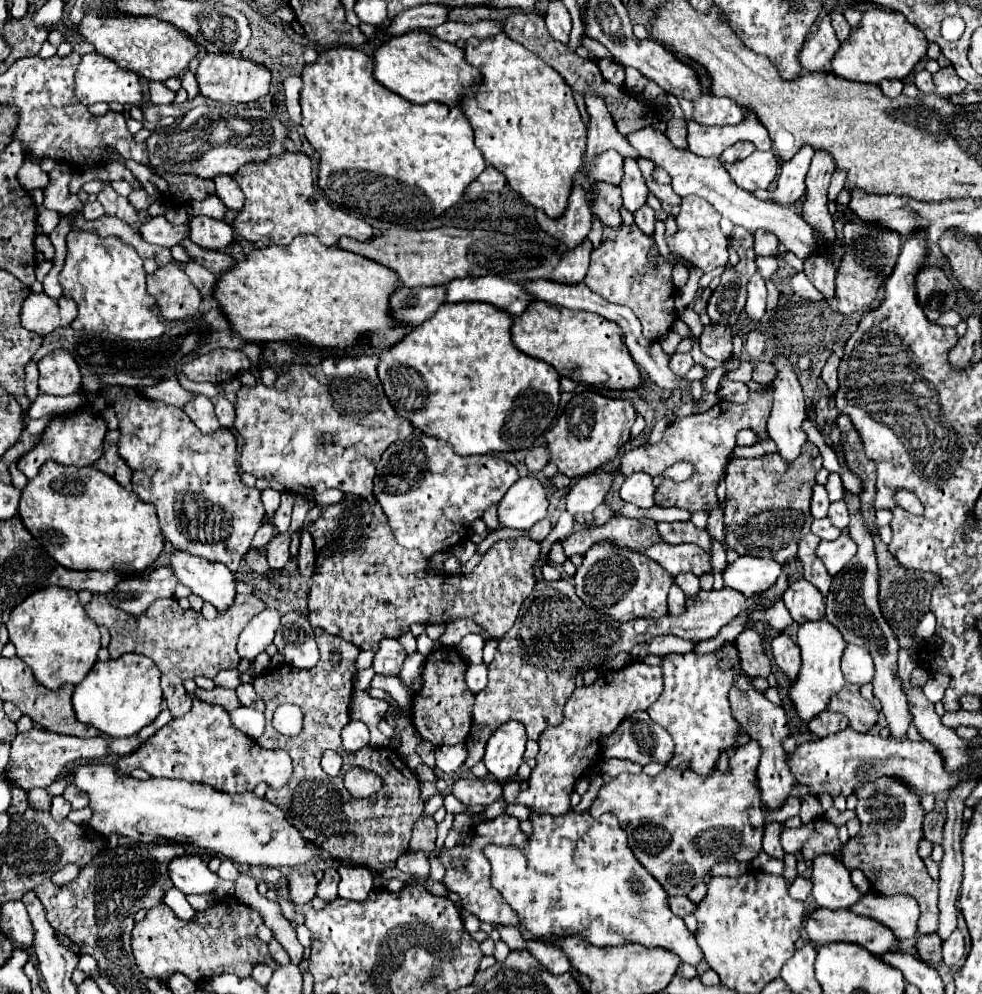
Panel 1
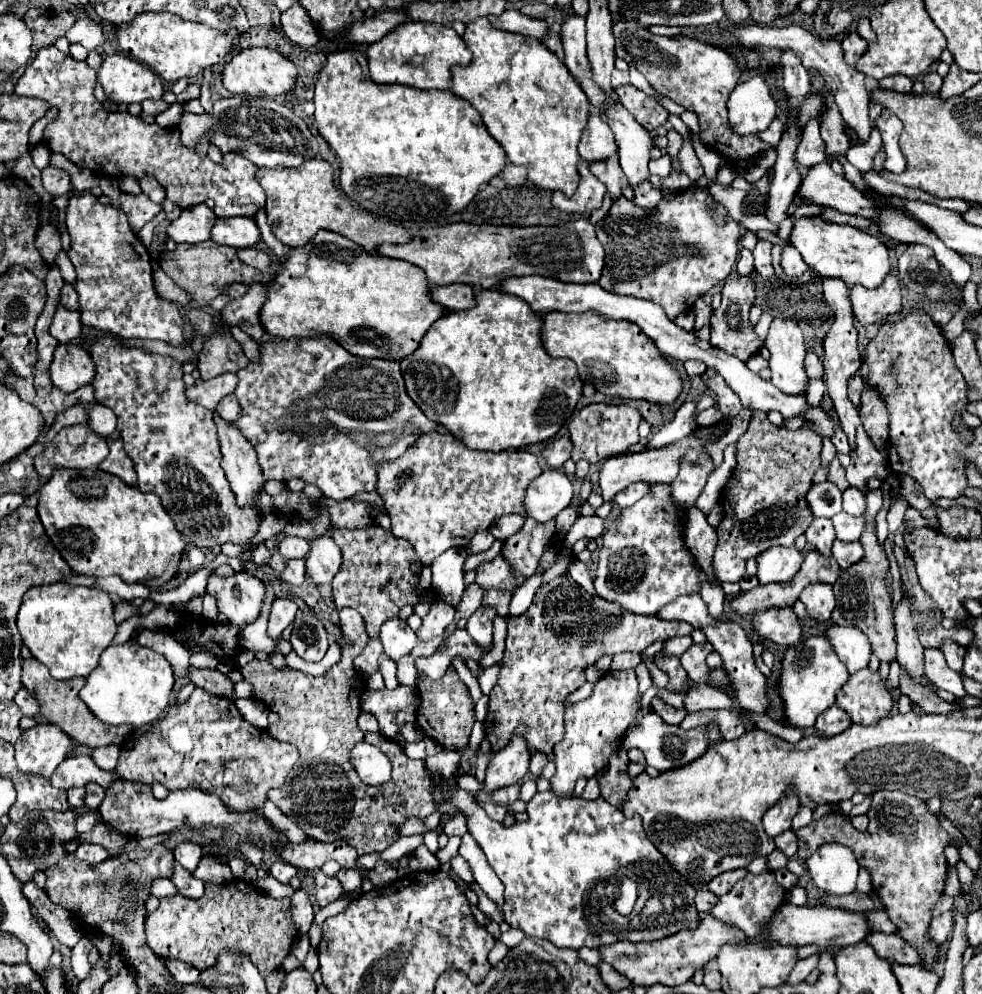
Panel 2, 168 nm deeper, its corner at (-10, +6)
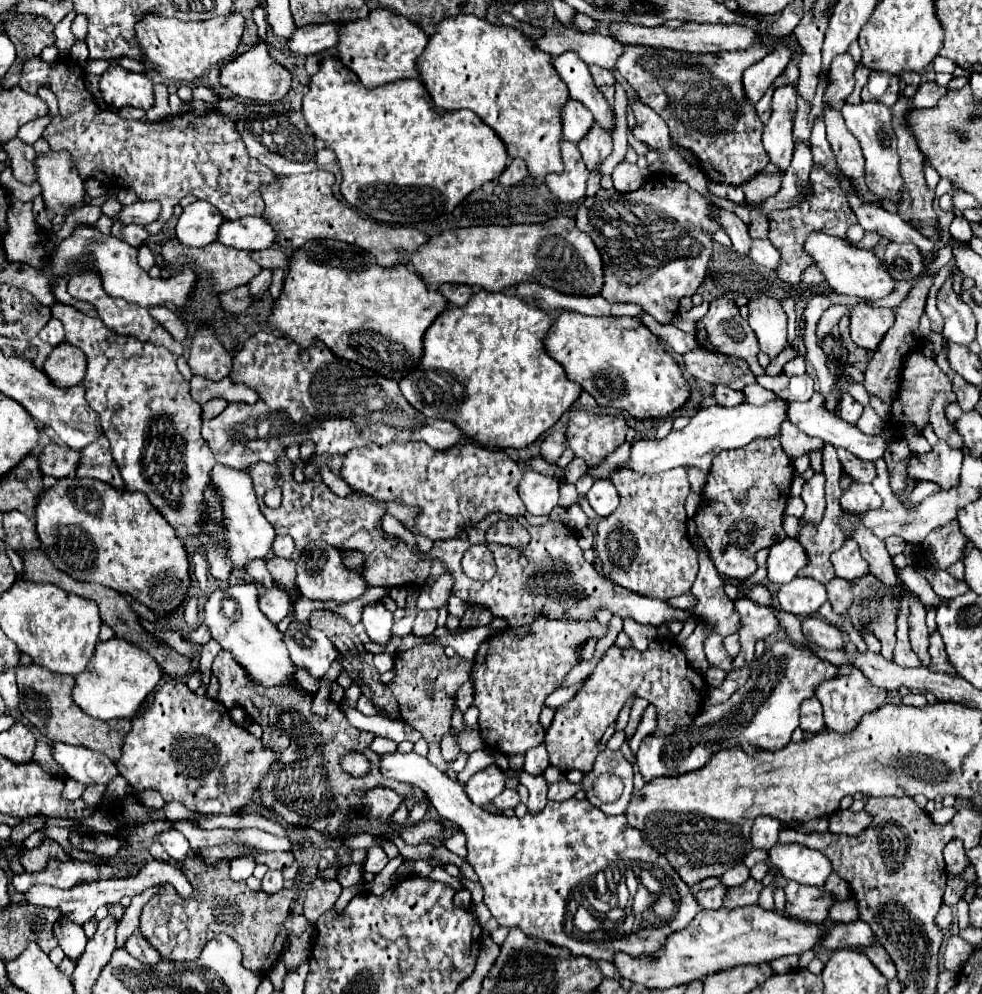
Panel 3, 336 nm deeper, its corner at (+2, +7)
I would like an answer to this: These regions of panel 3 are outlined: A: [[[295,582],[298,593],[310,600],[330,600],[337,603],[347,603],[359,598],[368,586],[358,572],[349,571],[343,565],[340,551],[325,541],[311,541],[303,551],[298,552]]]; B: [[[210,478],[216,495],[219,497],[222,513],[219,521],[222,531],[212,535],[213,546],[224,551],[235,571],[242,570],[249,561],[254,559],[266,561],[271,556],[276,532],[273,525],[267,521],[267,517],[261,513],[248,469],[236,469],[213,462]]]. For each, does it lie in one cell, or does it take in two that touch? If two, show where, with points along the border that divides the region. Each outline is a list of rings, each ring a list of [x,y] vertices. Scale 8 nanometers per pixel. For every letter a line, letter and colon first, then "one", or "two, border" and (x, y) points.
A: one
B: one

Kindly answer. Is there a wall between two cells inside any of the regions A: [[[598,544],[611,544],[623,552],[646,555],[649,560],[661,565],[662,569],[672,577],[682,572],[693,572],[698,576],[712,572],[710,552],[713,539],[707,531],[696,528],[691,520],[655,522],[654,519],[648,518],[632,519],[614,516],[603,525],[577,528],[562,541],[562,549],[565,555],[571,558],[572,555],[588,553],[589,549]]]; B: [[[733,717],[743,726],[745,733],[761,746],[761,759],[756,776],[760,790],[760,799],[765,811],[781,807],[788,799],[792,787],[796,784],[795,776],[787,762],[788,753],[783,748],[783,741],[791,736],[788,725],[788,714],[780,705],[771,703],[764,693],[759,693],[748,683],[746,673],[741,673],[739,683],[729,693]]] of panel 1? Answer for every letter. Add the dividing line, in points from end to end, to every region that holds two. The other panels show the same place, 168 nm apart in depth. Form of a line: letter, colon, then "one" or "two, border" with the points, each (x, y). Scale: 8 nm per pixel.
A: two, border (657, 522), (656, 529), (658, 534), (666, 542), (672, 544), (690, 542), (710, 551)
B: one

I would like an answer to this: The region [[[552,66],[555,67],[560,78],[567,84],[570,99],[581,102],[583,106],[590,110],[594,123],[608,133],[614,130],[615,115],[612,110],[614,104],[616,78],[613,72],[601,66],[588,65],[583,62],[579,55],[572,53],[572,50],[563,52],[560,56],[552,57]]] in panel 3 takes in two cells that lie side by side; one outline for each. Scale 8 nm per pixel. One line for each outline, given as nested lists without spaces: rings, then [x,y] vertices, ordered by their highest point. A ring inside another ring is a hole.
[[[568,50],[560,56],[552,57],[552,66],[567,84],[570,99],[581,102],[590,110],[594,123],[603,131],[612,133],[616,124],[614,111],[593,81],[588,64],[572,50]]]
[[[588,65],[588,67],[589,73],[593,77],[593,81],[595,81],[596,86],[599,87],[604,98],[609,101],[609,105],[613,109],[616,82],[613,72],[611,72],[611,70],[601,68],[601,66]]]

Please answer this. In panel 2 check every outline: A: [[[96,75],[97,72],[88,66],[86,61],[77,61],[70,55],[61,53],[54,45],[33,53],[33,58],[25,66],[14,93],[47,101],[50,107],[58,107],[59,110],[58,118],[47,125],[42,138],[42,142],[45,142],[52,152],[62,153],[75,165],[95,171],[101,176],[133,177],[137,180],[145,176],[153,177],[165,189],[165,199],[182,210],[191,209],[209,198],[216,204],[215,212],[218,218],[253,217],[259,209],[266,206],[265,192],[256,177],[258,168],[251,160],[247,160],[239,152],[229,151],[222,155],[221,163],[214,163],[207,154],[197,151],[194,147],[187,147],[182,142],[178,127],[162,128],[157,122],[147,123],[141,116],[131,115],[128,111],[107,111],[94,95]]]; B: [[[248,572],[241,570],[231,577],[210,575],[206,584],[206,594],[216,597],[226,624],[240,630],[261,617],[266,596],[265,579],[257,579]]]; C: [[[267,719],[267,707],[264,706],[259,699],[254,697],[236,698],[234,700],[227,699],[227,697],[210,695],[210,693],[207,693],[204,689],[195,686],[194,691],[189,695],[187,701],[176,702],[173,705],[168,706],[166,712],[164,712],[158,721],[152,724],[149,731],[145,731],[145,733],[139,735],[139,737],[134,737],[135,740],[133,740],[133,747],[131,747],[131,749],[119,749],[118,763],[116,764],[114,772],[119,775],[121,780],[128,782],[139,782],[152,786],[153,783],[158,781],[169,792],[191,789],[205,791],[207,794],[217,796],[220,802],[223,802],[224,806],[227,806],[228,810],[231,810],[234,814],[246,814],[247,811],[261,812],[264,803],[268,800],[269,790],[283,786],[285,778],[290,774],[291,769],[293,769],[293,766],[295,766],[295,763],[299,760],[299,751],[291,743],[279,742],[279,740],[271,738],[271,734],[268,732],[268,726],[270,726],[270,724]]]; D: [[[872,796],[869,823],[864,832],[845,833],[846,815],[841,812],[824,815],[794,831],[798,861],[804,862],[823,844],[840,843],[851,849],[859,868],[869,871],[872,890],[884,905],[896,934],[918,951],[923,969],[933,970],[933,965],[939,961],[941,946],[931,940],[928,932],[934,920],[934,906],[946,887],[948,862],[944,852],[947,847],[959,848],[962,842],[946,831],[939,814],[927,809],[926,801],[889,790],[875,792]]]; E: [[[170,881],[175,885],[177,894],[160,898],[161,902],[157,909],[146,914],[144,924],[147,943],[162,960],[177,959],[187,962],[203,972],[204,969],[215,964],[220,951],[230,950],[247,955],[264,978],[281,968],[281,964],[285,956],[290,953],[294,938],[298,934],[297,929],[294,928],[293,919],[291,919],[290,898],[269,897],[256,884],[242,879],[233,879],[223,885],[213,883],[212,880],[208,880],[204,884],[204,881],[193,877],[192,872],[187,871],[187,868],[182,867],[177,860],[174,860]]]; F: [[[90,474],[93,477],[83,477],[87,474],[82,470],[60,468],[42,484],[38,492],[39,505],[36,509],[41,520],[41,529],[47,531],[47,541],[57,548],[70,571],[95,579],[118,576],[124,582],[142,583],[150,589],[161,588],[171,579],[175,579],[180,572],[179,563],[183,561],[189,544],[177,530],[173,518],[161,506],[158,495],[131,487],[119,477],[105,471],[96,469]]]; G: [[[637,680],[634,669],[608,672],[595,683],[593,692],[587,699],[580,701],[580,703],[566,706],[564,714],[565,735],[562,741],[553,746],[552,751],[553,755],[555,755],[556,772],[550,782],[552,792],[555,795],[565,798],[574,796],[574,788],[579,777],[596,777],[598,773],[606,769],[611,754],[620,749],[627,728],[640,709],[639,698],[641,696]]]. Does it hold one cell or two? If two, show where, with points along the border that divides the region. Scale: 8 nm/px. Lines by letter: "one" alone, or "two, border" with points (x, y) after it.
A: one
B: one
C: two, border (234, 700), (236, 709), (245, 719), (267, 730)
D: one
E: two, border (205, 883), (203, 894), (198, 898), (190, 898), (177, 893)
F: one
G: one

